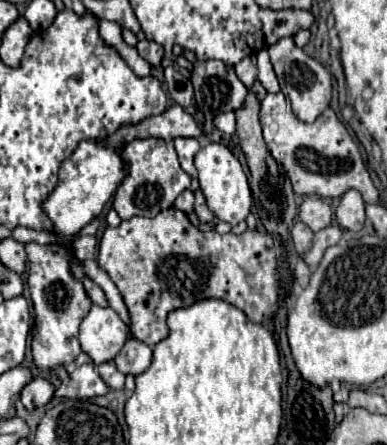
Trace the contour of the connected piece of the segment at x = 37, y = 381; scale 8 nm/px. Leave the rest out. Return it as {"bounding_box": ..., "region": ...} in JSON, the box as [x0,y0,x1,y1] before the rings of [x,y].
{"bounding_box":[21,378,53,410],"region":[[[33,378],[25,390],[21,392],[21,402],[27,410],[33,410],[33,408],[39,408],[39,406],[45,406],[51,396],[53,396],[53,384],[47,382],[45,378]]]}

